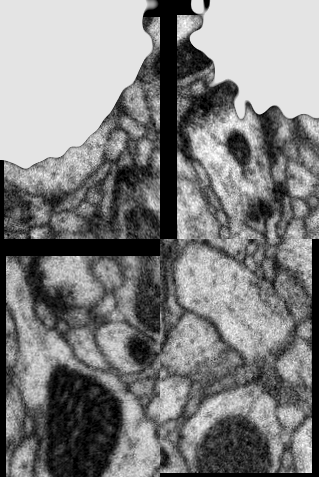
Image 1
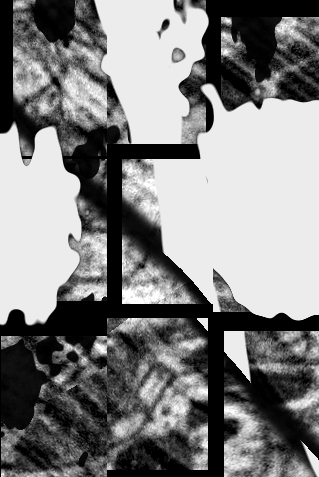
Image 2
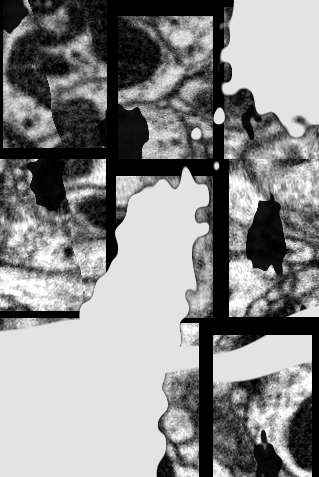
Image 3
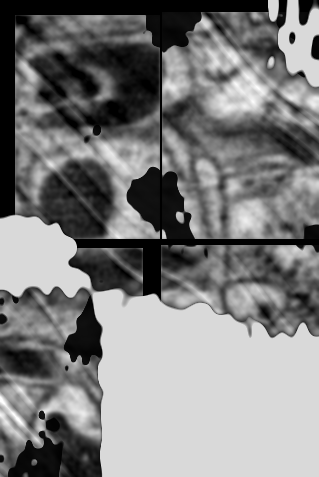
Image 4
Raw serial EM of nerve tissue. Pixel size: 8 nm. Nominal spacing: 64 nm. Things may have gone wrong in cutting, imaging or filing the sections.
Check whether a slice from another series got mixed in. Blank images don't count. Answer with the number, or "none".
1

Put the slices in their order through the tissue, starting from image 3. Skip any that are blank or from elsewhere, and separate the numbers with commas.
3, 4, 2

